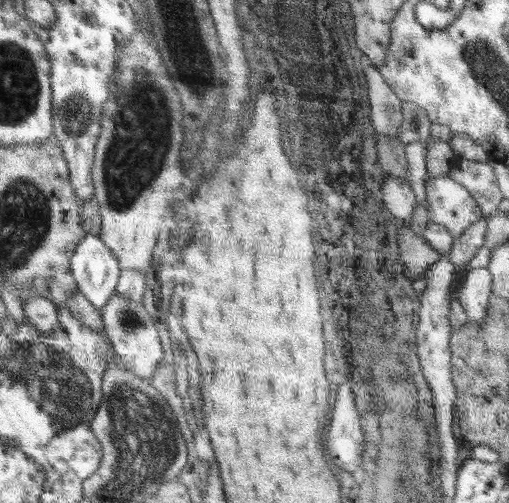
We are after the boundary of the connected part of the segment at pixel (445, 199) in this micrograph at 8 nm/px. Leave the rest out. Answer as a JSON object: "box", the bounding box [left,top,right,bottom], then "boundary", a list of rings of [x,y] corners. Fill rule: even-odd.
{"box":[425,175,484,238],"boundary":[[[448,175],[434,177],[425,184],[425,203],[428,219],[445,226],[454,238],[484,218],[468,189]]]}

